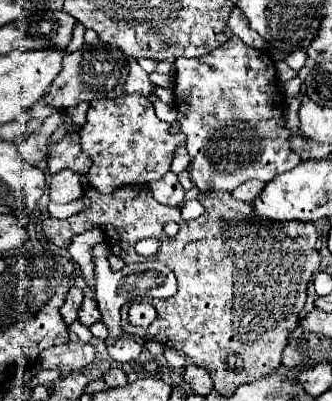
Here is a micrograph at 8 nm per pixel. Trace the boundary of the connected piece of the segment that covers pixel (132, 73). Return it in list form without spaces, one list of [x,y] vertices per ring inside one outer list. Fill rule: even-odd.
[[[128,57],[126,61],[128,61],[130,71],[128,71],[128,79],[126,79],[126,83],[124,83],[124,93],[126,93],[126,95],[132,95],[132,93],[150,95],[150,93],[154,93],[154,91],[152,91],[152,83],[150,83],[150,79],[148,79],[148,73],[138,65],[138,59]]]

